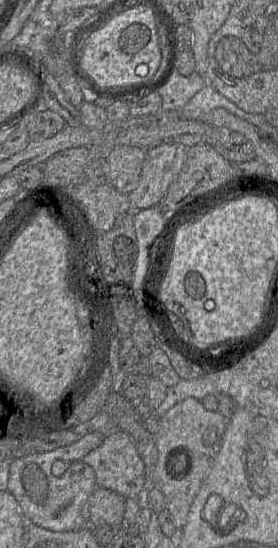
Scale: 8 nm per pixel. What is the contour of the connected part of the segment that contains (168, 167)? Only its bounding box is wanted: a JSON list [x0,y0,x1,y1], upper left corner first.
[128,143,188,210]

